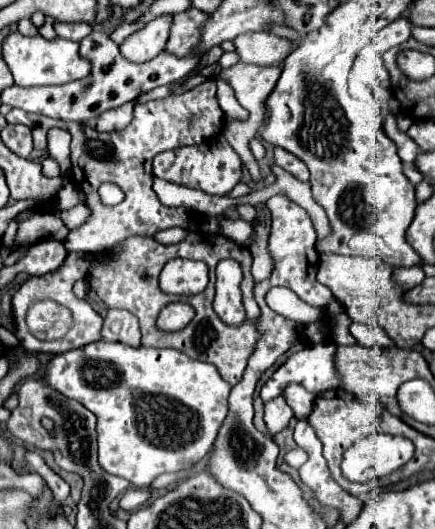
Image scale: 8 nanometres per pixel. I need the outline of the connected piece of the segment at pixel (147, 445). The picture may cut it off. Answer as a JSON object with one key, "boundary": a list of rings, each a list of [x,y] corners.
{"boundary":[[[100,340],[98,344],[88,344],[86,348],[76,348],[76,350],[52,356],[52,360],[46,366],[44,380],[50,388],[60,392],[62,396],[66,396],[70,400],[78,400],[92,414],[96,414],[98,464],[100,464],[100,468],[104,468],[108,474],[130,480],[130,484],[136,486],[136,488],[148,488],[154,482],[154,478],[164,474],[164,472],[178,472],[178,470],[184,470],[184,468],[192,468],[198,460],[202,460],[208,454],[208,450],[212,448],[212,444],[216,440],[216,434],[218,434],[218,430],[220,430],[220,426],[222,426],[222,422],[228,414],[228,394],[232,390],[232,386],[226,380],[222,380],[222,376],[218,376],[218,370],[212,364],[194,360],[194,358],[186,356],[184,352],[180,352],[180,350],[174,350],[174,348],[146,348],[146,346],[130,348],[130,346],[124,346],[124,344],[114,344],[114,342],[104,342],[104,340]]]}

